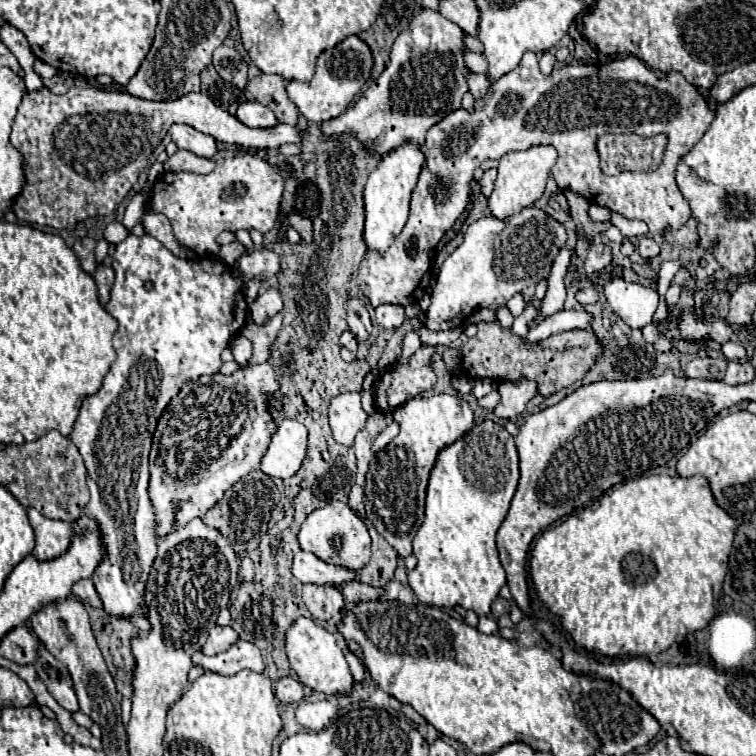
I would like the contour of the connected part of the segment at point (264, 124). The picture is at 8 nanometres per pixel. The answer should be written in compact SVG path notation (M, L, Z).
M246 102L246 104L240 104L238 110L236 110L236 118L250 126L250 128L270 128L270 126L276 126L278 120L276 116L272 114L270 108L258 104L258 102Z

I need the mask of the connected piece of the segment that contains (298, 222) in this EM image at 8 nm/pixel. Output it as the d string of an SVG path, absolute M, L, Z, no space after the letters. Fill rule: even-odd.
M290 214L290 224L294 230L298 230L298 234L302 236L304 242L314 242L314 228L312 228L312 220L302 218L300 214Z

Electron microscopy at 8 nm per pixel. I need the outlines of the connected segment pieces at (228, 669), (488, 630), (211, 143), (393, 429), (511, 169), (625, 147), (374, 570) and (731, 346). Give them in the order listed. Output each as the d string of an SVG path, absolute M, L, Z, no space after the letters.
M238 640L234 642L234 646L230 646L230 650L224 650L222 654L214 654L214 656L204 656L202 652L194 652L192 662L202 664L202 668L222 676L234 676L246 668L254 672L264 672L260 650L246 640Z
M482 616L482 618L480 618L480 624L478 624L478 630L484 632L484 634L498 634L500 626L498 626L498 622L496 622L494 618Z
M174 124L170 128L170 136L180 150L188 150L202 158L212 158L216 154L216 140L208 134L194 130L188 124Z
M390 422L390 424L376 436L376 440L374 440L374 444L372 444L372 450L374 450L374 452L382 450L396 434L398 434L398 422Z
M534 146L522 152L506 154L498 162L498 178L494 182L494 192L488 198L488 212L494 214L494 218L510 218L512 214L518 214L518 210L532 206L538 198L542 198L550 168L554 166L556 156L558 154L554 146Z
M602 134L596 140L596 152L606 175L617 175L621 172L652 172L660 166L664 158L666 142L668 138L664 134L650 136L650 138L638 134Z
M368 524L368 530L372 536L372 556L370 556L370 562L358 572L358 580L364 584L372 584L372 586L386 586L394 576L398 554L374 530L374 526Z
M728 341L721 346L721 350L724 356L730 360L740 360L740 358L746 358L747 353L743 345L739 342Z

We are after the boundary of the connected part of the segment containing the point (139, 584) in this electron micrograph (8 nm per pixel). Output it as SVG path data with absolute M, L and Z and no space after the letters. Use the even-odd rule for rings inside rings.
M130 234L124 242L116 244L112 268L116 272L116 280L106 310L118 320L118 330L114 334L114 348L118 356L110 366L102 388L94 396L84 398L70 440L80 450L88 468L90 502L86 512L100 524L102 542L106 546L106 558L92 576L96 592L104 604L104 612L114 618L146 618L146 602L142 602L142 594L146 590L146 578L154 562L154 554L158 552L154 506L148 496L148 454L156 422L184 382L198 380L202 374L216 374L220 370L220 352L228 348L228 342L242 330L248 318L244 286L254 278L268 280L276 276L280 270L280 258L274 250L262 246L242 254L234 266L228 266L218 256L178 258L150 234ZM146 282L152 282L150 290L146 288Z

